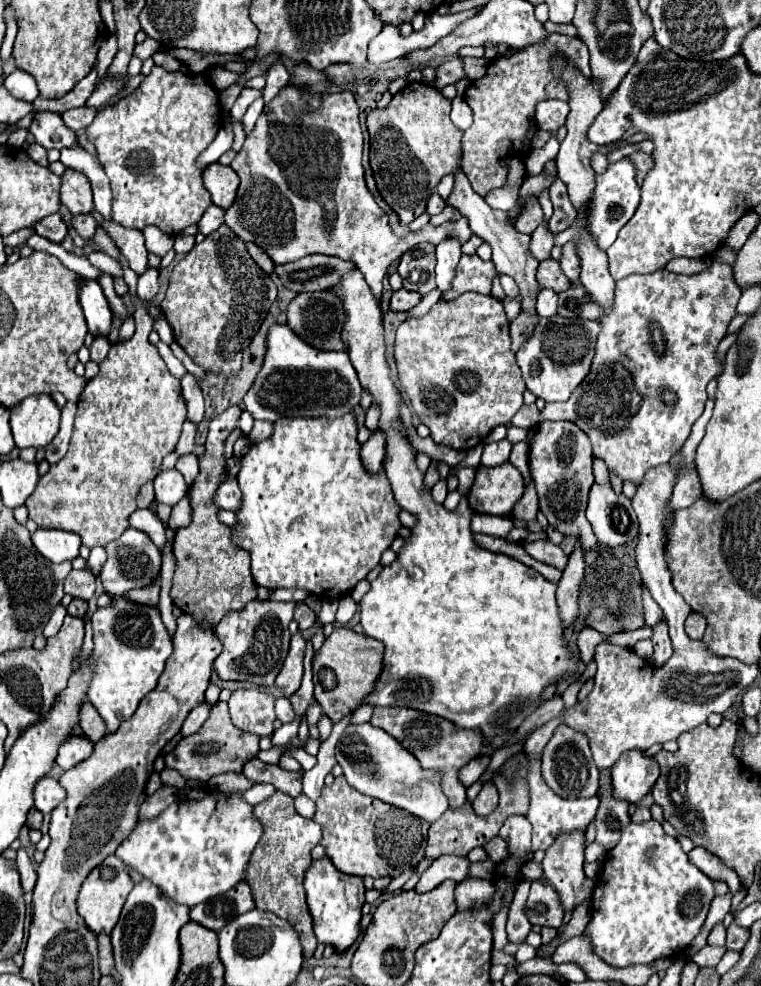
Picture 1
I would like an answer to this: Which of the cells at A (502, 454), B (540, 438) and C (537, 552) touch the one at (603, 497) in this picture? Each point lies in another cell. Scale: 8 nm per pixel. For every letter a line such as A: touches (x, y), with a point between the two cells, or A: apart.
A: apart
B: touches (585, 512)
C: apart

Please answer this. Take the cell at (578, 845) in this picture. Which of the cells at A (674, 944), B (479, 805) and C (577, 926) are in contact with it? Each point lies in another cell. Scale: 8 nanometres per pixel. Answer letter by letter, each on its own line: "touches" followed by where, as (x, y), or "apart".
A: touches (592, 890)
B: apart
C: touches (581, 902)

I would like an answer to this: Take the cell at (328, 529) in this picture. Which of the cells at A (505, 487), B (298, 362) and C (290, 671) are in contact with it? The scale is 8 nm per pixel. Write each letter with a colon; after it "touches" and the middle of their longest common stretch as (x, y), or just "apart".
A: apart
B: touches (312, 417)
C: apart

